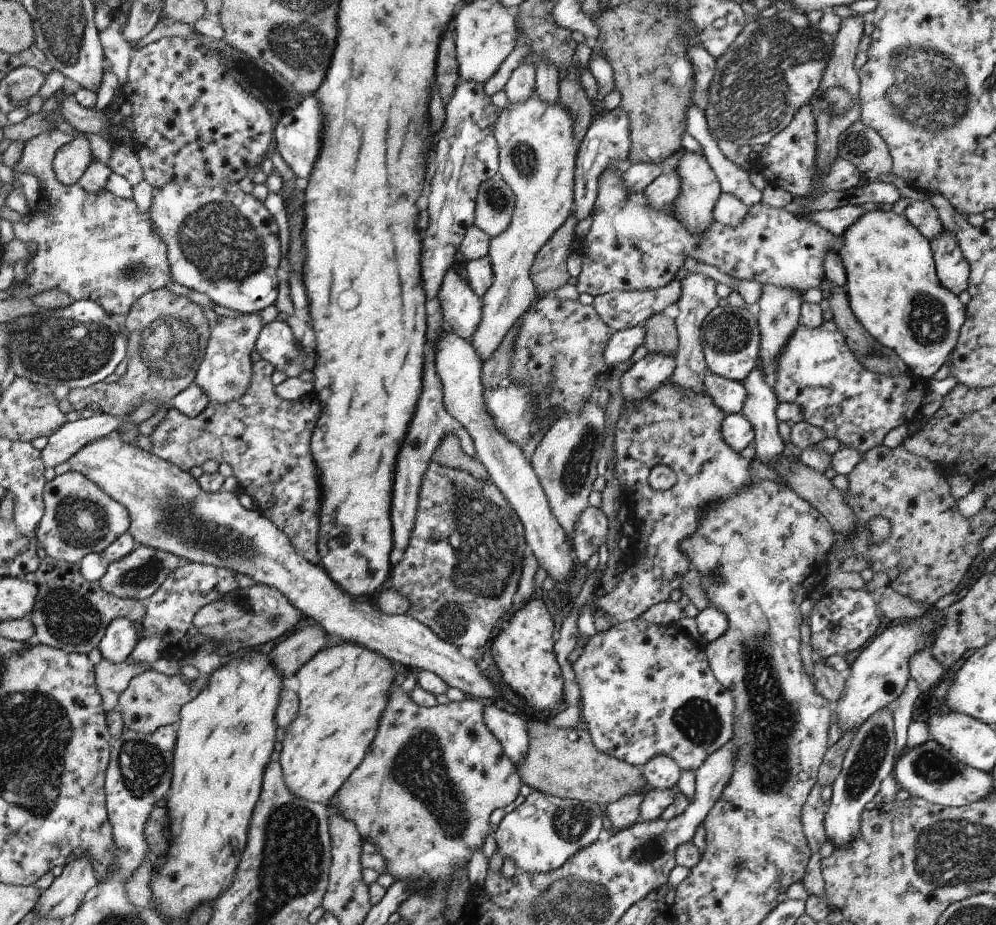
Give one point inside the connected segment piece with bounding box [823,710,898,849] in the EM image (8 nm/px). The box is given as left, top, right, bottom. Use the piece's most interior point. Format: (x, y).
(871, 757)

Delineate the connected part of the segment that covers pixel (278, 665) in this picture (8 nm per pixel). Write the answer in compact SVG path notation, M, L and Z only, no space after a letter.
M319 624L309 625L282 640L268 656L281 677L290 678L327 644L327 632Z

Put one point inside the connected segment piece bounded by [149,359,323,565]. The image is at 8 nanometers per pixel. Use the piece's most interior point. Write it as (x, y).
(267, 440)

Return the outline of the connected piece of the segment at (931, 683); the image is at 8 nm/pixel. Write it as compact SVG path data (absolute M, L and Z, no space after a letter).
M924 649L914 654L909 662L911 677L918 683L921 692L928 692L938 686L947 670L936 662L931 649Z

